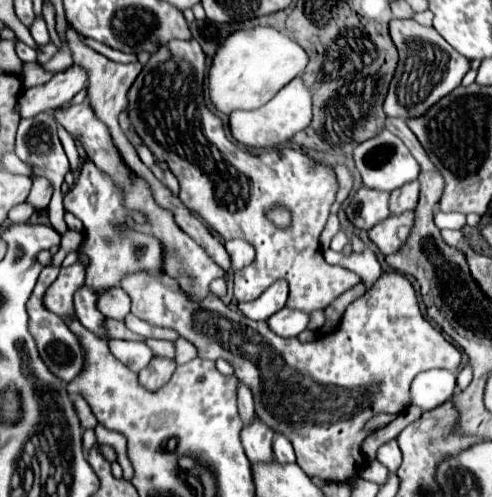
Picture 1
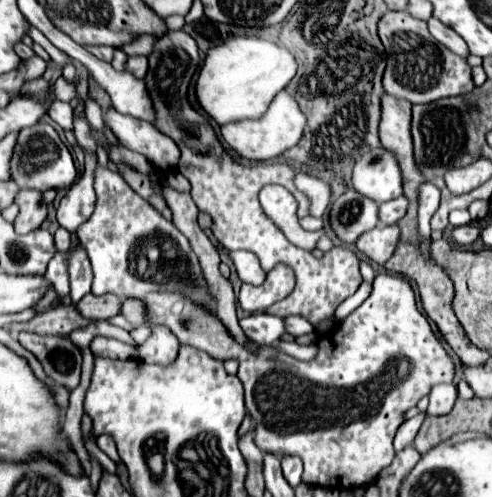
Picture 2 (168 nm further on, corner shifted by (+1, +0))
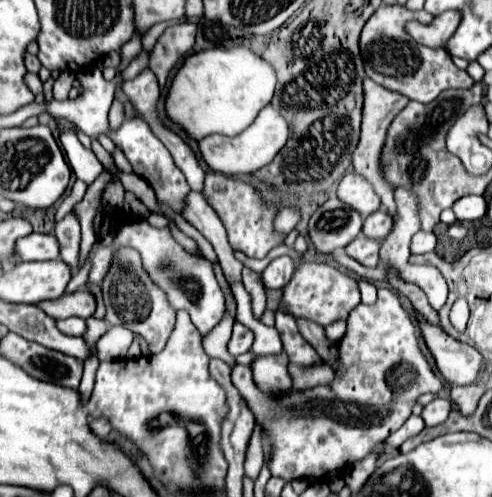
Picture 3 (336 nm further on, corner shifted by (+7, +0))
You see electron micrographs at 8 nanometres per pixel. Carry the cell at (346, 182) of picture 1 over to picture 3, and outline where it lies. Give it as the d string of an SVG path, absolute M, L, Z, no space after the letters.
M284 207L284 209L280 209L274 227L278 233L290 233L294 229L294 225L298 223L298 219L300 219L300 215L294 207Z

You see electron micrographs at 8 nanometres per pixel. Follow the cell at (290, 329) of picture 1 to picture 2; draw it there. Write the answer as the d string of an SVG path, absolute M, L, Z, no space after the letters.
M254 313L250 317L244 317L240 321L240 327L244 329L248 339L260 345L276 343L286 333L284 317L278 317L272 313Z

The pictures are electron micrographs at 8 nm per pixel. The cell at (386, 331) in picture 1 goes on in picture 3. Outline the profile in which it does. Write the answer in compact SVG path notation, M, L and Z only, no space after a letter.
M378 289L378 301L374 305L360 303L356 311L350 313L348 331L340 341L340 361L346 367L346 375L342 379L334 379L330 387L314 387L308 391L292 389L288 395L278 399L270 399L254 385L252 371L248 367L240 365L232 369L232 383L246 399L256 421L264 427L264 437L270 447L270 471L274 477L290 481L300 477L326 479L330 471L350 467L364 459L376 443L384 441L404 425L420 395L438 393L442 389L442 381L436 377L418 347L416 327L392 289Z

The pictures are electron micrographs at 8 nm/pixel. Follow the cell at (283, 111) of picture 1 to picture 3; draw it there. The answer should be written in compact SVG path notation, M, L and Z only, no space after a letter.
M272 105L264 107L260 111L260 115L254 119L254 123L244 129L240 135L236 137L224 137L224 135L208 135L198 143L200 155L206 161L206 165L222 175L246 175L246 173L254 173L258 169L262 169L264 165L268 165L276 153L284 147L288 139L288 123L286 119L280 115L278 109L274 109Z

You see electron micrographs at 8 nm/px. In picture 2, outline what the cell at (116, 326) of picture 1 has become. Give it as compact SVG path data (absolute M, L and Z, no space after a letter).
M60 305L54 311L48 311L44 315L36 315L28 323L12 323L12 331L34 331L34 333L52 333L52 335L62 335L68 337L72 331L80 327L88 327L94 323L94 319L86 319L78 313L76 307Z

